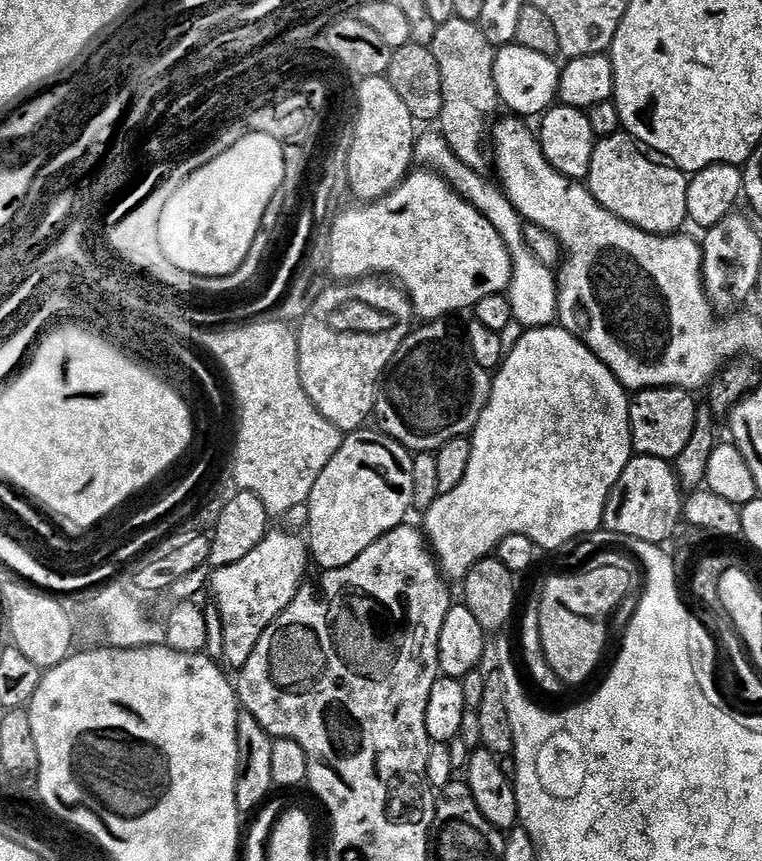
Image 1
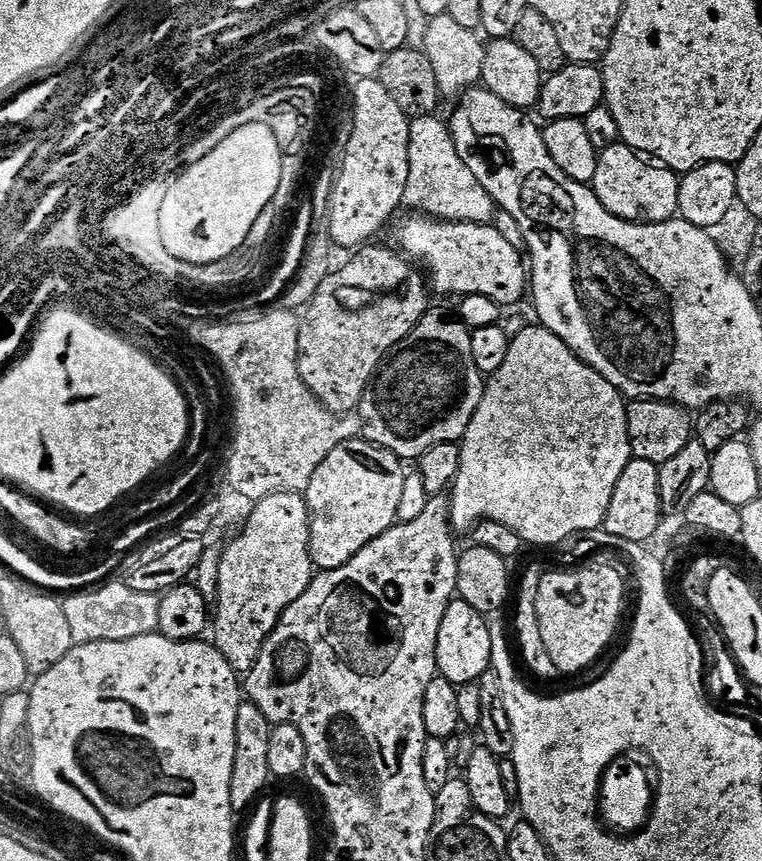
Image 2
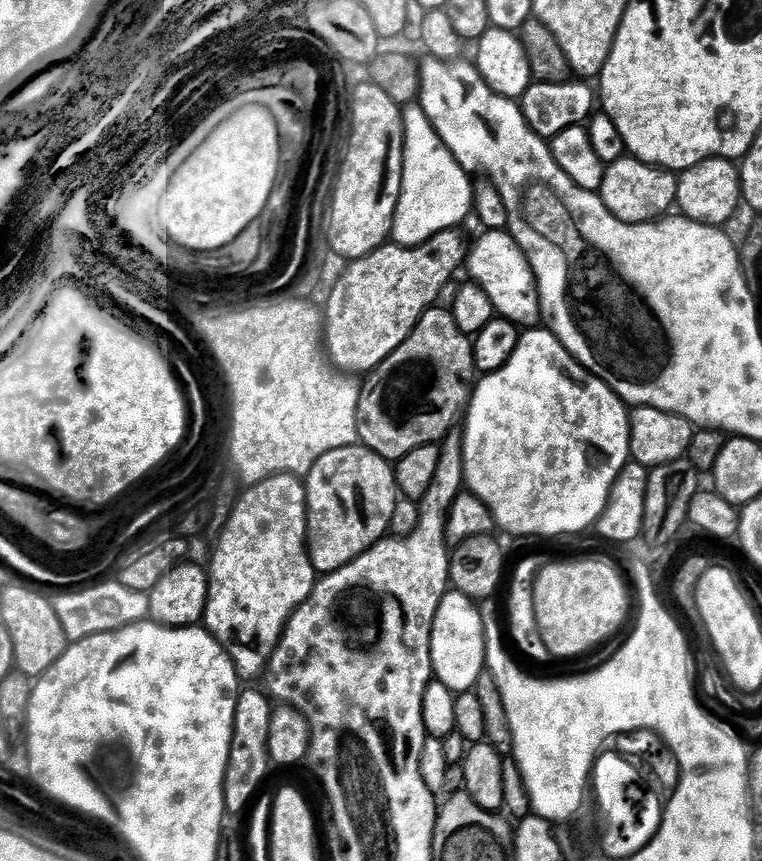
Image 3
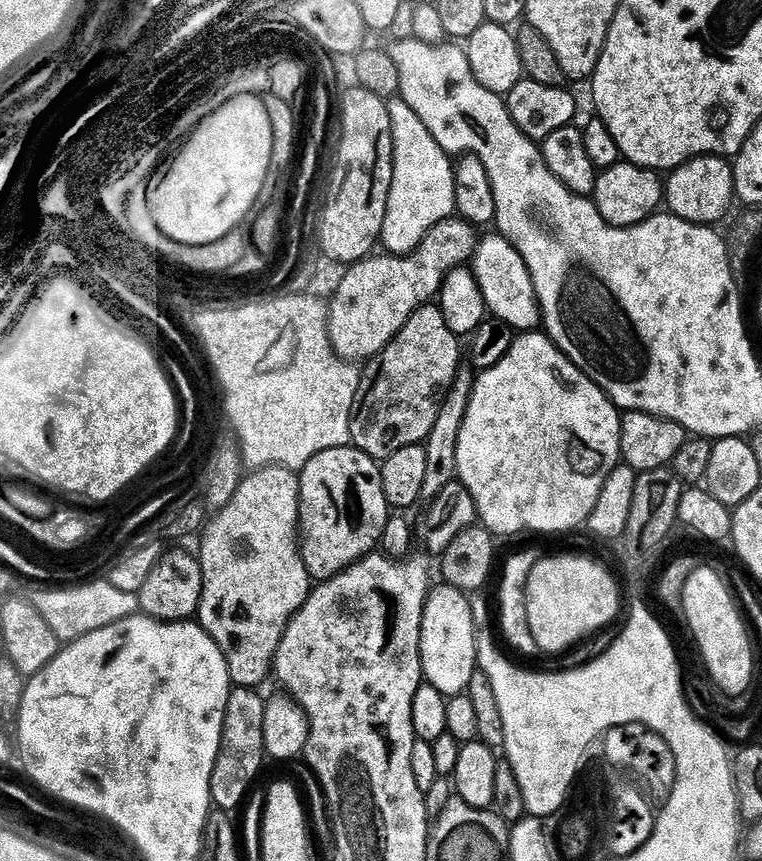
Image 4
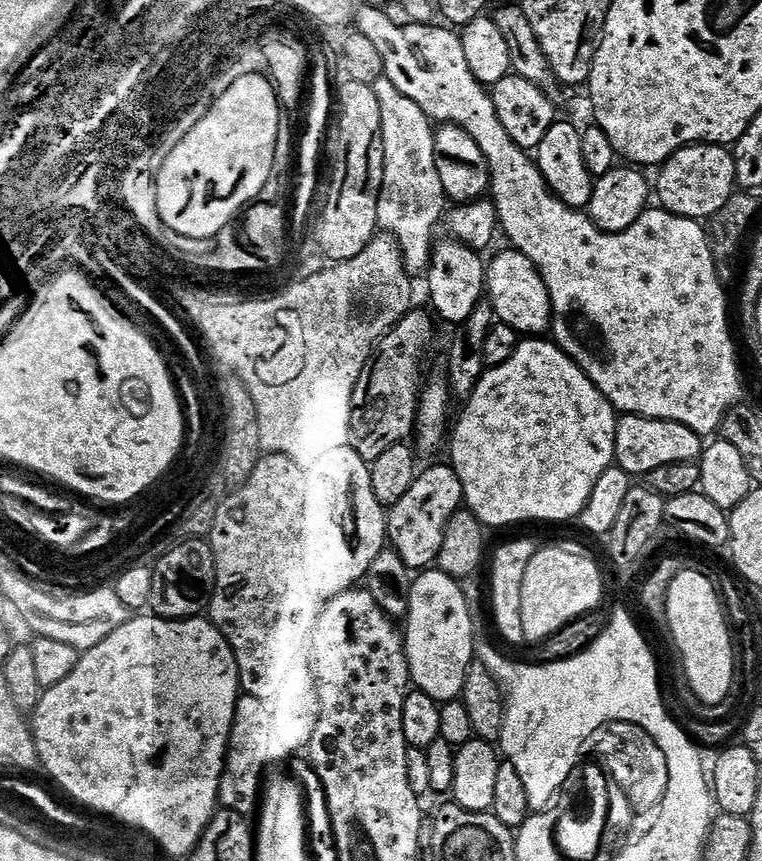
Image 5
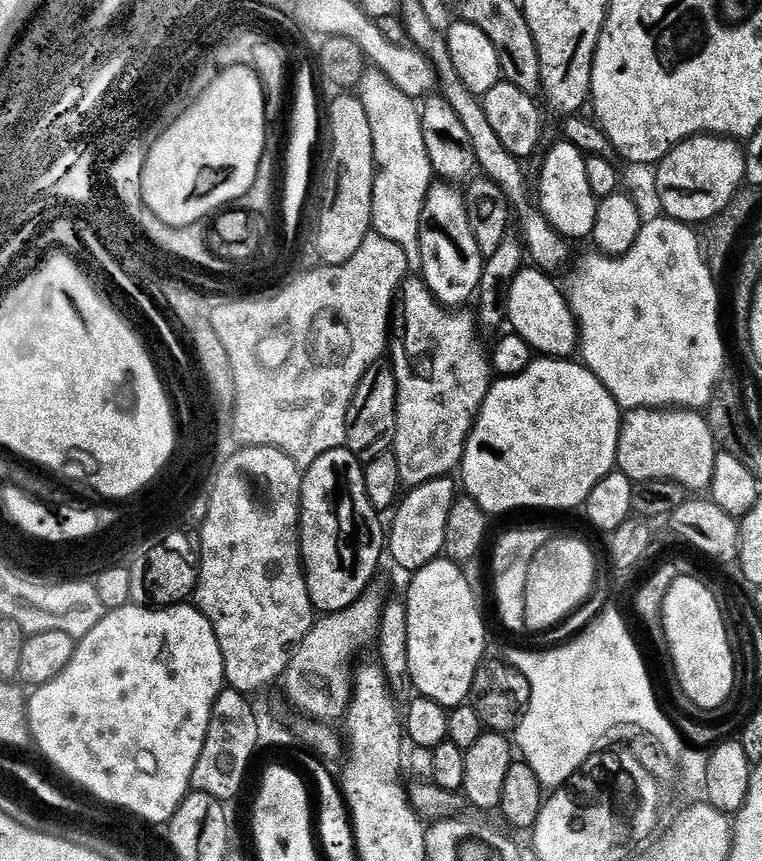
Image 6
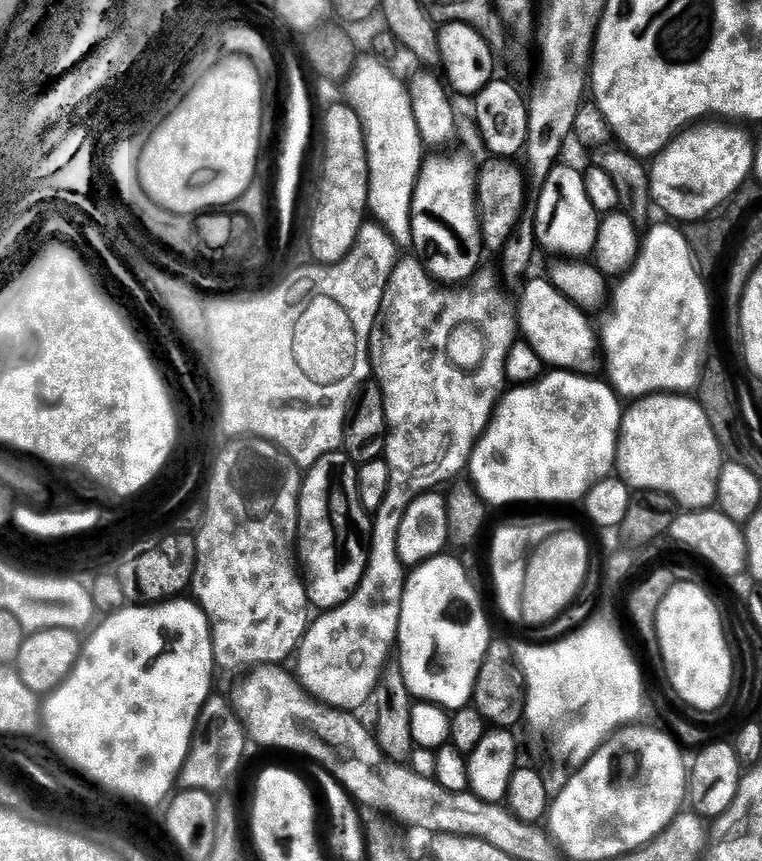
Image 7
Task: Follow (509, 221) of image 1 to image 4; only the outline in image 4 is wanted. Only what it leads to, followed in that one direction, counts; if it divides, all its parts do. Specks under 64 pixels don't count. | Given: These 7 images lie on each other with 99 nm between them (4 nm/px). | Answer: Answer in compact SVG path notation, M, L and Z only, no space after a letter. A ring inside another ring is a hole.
M399 98L387 101L388 117L392 123L392 131L398 137L394 139L394 178L390 186L390 198L386 202L386 222L380 235L383 247L393 256L406 256L415 252L422 238L438 222L449 219L456 210L456 174L449 153L426 130L426 126Z

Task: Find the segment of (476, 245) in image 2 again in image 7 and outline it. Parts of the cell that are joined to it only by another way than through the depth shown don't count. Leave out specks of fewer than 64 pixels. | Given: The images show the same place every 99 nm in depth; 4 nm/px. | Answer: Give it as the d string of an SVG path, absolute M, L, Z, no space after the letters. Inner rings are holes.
M551 279L532 280L524 288L524 294L518 298L518 328L523 339L533 348L545 365L556 370L566 372L578 372L581 374L591 373L596 364L596 348L598 352L598 332L592 329L592 324L585 311L569 301L552 284Z

